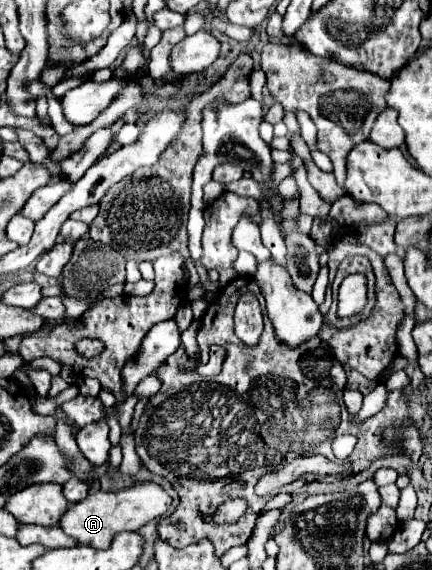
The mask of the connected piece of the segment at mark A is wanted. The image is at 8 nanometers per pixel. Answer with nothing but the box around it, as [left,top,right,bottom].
[59,483,171,547]

